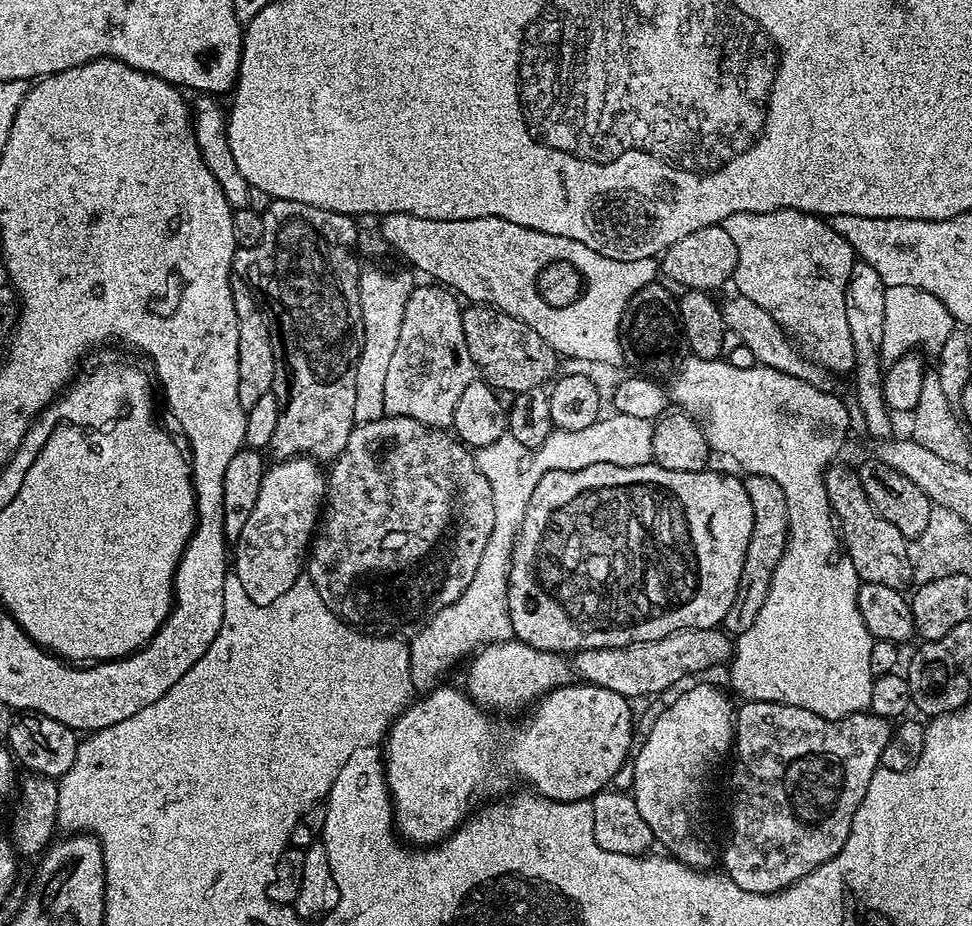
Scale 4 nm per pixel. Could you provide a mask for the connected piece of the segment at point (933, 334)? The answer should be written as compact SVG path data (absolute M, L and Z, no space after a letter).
M890 286L886 288L885 315L883 321L883 339L881 361L886 364L900 359L904 354L917 349L918 345L932 354L939 353L943 343L956 330L953 316L934 294L919 290L914 286Z

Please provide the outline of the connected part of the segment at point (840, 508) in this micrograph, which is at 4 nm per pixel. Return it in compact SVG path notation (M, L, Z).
M833 462L824 471L824 484L831 511L838 521L842 546L847 559L852 562L863 583L889 586L903 591L913 581L910 558L908 558L908 538L892 522L878 514L873 503L862 490L860 473L855 467L847 468L841 462Z

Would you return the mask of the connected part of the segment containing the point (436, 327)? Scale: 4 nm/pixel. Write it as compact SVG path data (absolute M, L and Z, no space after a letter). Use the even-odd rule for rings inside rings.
M432 284L413 287L410 302L406 302L406 314L402 314L402 334L398 334L398 347L386 373L386 402L384 411L389 416L414 418L424 425L449 427L454 406L467 386L478 378L476 363L466 346L466 334L462 330L462 304L459 304L444 288Z

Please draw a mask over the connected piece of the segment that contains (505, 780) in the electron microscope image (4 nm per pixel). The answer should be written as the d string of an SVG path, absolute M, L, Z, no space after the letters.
M569 682L563 688L555 688L547 696L541 696L531 709L533 712L517 724L491 720L492 716L476 704L467 691L459 690L437 686L421 695L424 696L421 700L420 697L413 699L393 720L382 744L384 777L392 795L394 824L409 845L440 843L468 819L483 796L499 797L509 791L507 788L515 780L525 780L535 795L548 800L568 804L571 800L589 799L611 785L608 783L619 774L624 759L626 764L633 751L632 708L628 705L631 703L629 697L614 694L614 690L596 684Z

